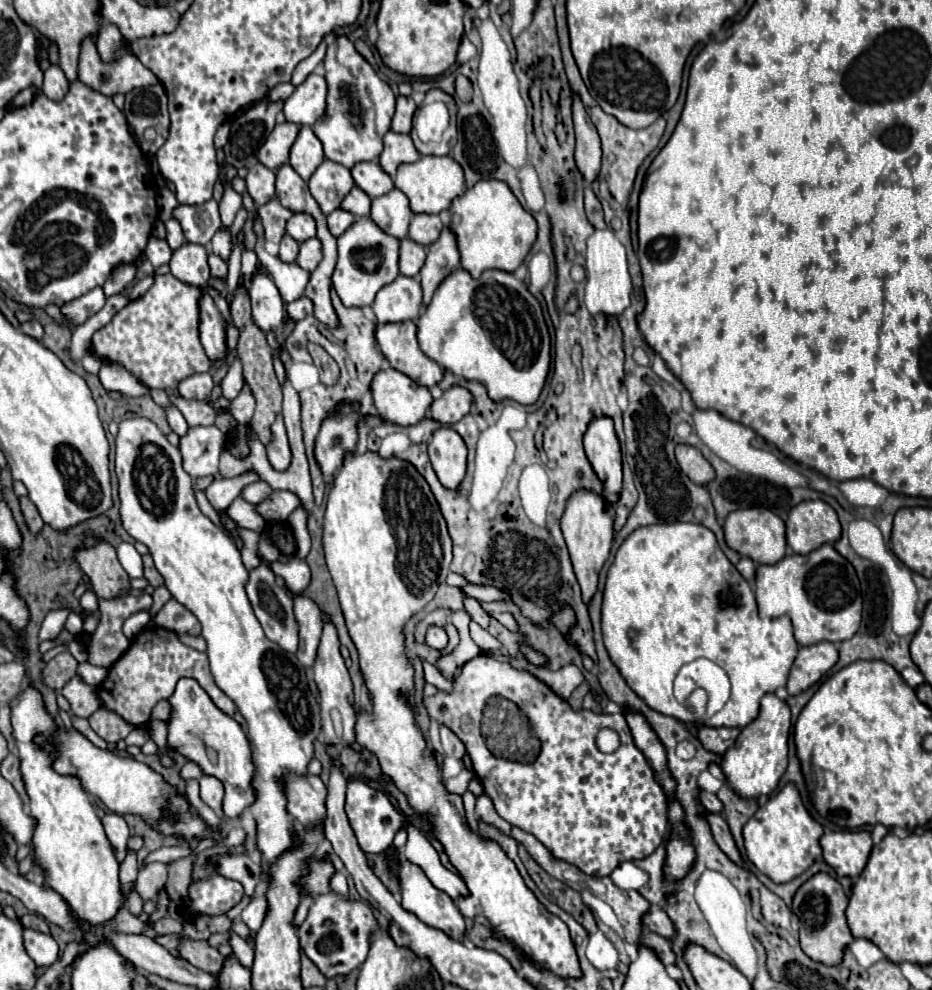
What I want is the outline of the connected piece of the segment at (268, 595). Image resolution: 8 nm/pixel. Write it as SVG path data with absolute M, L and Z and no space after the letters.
M260 565L256 569L250 571L250 579L246 585L246 593L248 599L254 607L254 613L266 633L266 637L274 643L278 643L284 651L288 653L296 653L298 649L298 625L296 625L296 617L294 617L294 605L292 605L292 597L274 583L274 573L266 567Z

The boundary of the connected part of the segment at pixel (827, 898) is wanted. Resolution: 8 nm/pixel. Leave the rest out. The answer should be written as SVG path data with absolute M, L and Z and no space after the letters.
M816 873L798 889L792 903L792 923L796 923L800 931L800 947L810 959L828 967L836 967L842 963L844 949L854 941L844 915L846 907L848 897L844 895L842 885L828 873Z

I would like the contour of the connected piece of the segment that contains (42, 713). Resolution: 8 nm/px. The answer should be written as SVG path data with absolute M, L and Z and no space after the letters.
M30 685L24 687L18 705L12 707L12 727L16 745L20 749L18 757L22 777L30 795L30 811L32 817L38 821L32 845L38 867L42 869L44 885L60 893L70 905L72 913L88 925L110 921L124 901L118 879L120 865L112 853L108 837L104 835L104 827L92 807L90 795L84 793L76 777L58 775L52 769L54 753L48 753L34 743L36 733L50 735L56 723L48 715L42 695Z

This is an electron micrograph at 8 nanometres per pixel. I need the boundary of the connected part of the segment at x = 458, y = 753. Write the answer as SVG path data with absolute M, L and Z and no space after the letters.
M440 727L440 739L442 739L442 751L446 757L454 757L454 759L462 759L464 757L464 745L462 741L446 727Z

